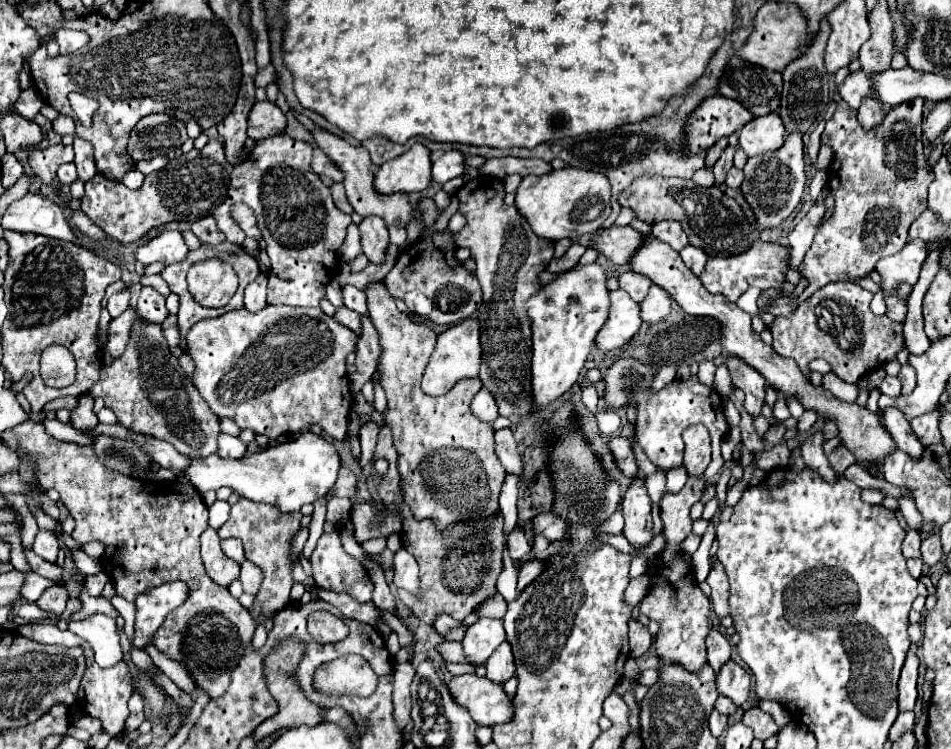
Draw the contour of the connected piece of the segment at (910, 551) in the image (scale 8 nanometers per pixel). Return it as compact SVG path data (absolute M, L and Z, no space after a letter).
M907 530L907 536L903 540L903 556L919 558L919 546L921 546L921 534L915 530Z

